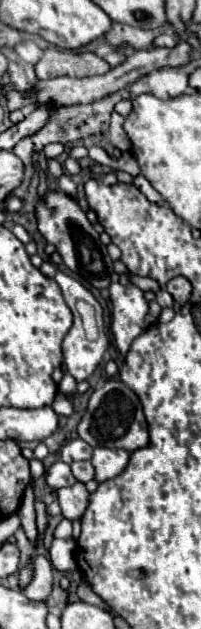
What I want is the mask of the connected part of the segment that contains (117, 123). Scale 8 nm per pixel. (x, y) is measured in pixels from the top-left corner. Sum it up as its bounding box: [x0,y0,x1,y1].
[108,114,130,152]

